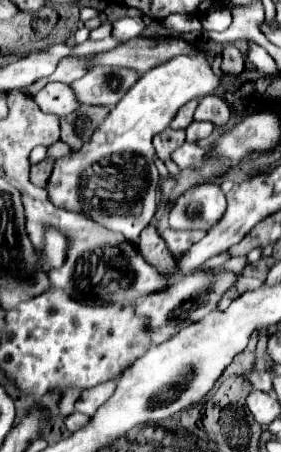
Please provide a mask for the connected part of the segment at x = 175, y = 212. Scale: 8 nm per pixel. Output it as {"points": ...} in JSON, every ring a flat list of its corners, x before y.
{"points":[[203,183,191,187,169,211,171,229,203,229,209,231,225,213,227,201,217,183]]}

